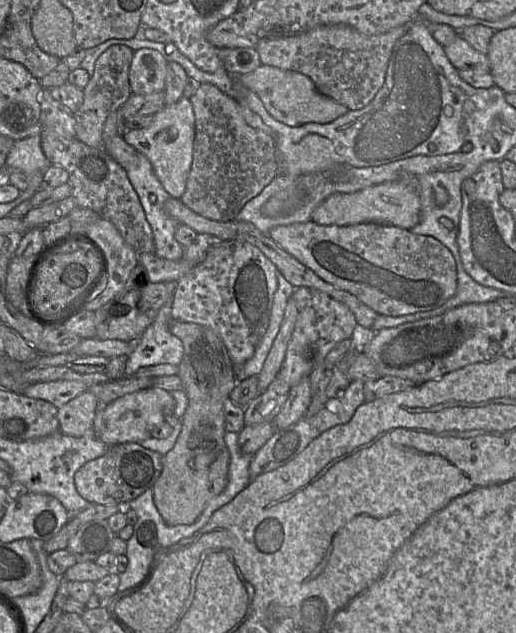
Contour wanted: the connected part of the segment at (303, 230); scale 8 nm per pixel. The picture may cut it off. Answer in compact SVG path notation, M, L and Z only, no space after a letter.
M311 221L274 226L269 235L321 279L356 296L377 314L398 317L429 311L444 304L457 290L455 258L433 236L376 223L328 226Z

